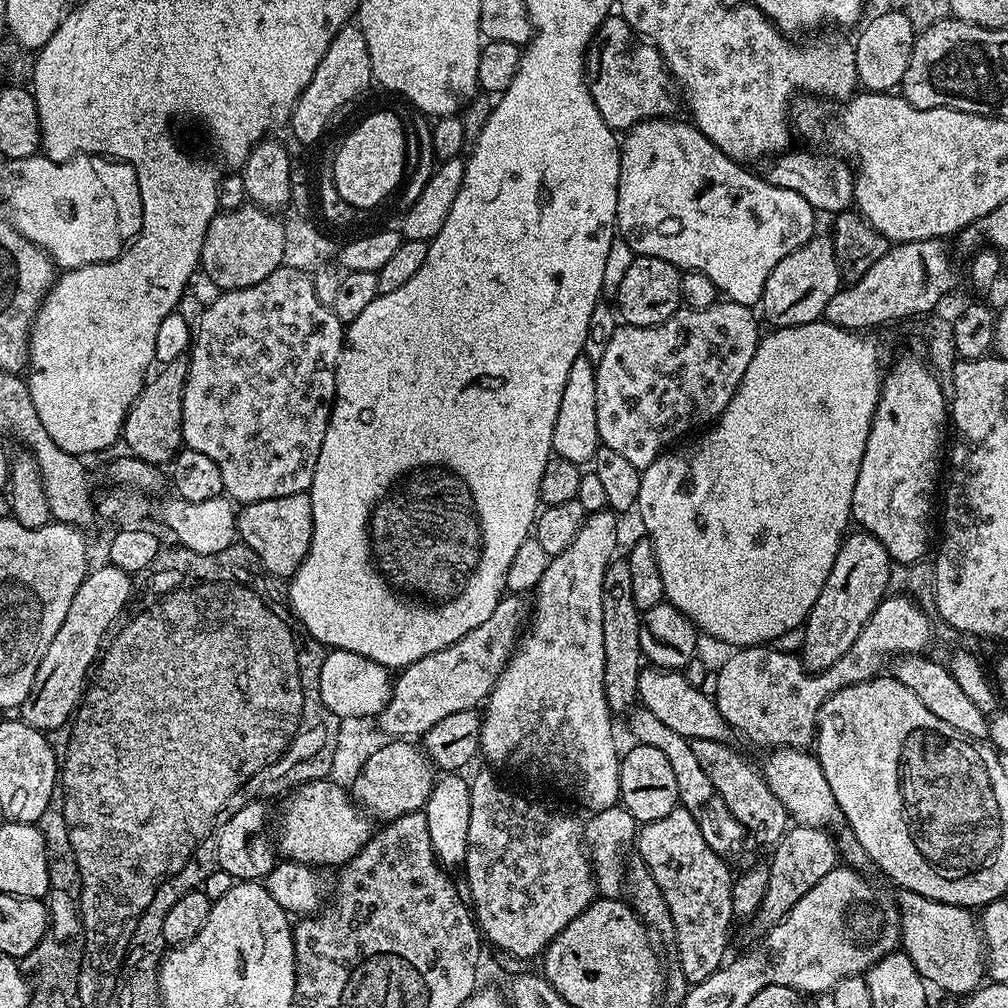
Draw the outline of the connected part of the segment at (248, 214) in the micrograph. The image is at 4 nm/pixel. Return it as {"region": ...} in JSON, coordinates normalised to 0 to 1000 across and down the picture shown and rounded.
{"region":[[[243,200],[236,206],[215,209],[208,224],[204,228],[204,236],[200,240],[198,253],[199,269],[204,270],[207,278],[217,289],[243,287],[255,283],[261,276],[267,275],[276,265],[281,263],[281,240],[283,219],[277,213],[262,209],[249,200]]]}

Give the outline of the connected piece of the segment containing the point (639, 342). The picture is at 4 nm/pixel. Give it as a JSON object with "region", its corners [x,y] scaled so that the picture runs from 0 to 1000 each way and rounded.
{"region":[[[718,296],[711,301],[700,304],[700,308],[688,308],[677,304],[664,317],[656,321],[650,321],[647,325],[638,325],[628,321],[619,321],[612,324],[610,326],[612,329],[604,335],[603,342],[600,343],[599,350],[595,353],[595,361],[593,357],[590,362],[591,390],[593,391],[591,406],[593,407],[593,431],[595,432],[596,441],[605,446],[610,446],[613,450],[618,450],[630,464],[638,466],[643,464],[645,458],[649,458],[652,452],[668,439],[666,437],[670,433],[679,433],[686,425],[694,427],[713,417],[715,411],[720,407],[724,395],[728,395],[728,391],[736,379],[736,371],[740,371],[740,363],[744,363],[744,355],[748,355],[748,347],[754,342],[756,326],[750,322],[749,313],[751,313],[751,311],[743,303],[733,302]]]}

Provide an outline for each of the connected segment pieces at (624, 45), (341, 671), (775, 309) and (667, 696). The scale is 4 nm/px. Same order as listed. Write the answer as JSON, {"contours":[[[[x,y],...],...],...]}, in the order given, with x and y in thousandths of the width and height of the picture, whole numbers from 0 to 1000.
{"contours":[[[[604,14],[587,36],[581,53],[581,74],[585,97],[589,97],[593,113],[608,129],[622,129],[639,119],[663,117],[670,112],[667,110],[671,107],[673,87],[655,51],[632,36],[614,14]]],[[[328,644],[319,657],[317,666],[319,696],[333,712],[374,711],[377,705],[385,699],[385,694],[389,690],[390,678],[386,664],[380,663],[375,657],[359,649],[351,649],[347,645]]],[[[807,233],[793,246],[776,256],[760,276],[752,306],[767,326],[787,325],[814,316],[819,308],[819,300],[827,296],[835,284],[833,265],[827,252],[827,244],[820,233]]],[[[640,662],[633,673],[633,694],[638,702],[645,704],[649,712],[665,720],[669,728],[688,734],[721,735],[724,729],[722,717],[710,703],[709,693],[700,686],[689,683],[681,675],[678,666]]]]}

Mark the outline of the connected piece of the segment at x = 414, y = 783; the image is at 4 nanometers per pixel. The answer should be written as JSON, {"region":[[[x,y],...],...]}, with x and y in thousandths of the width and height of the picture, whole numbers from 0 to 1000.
{"region":[[[389,732],[363,753],[363,758],[347,779],[347,789],[360,805],[370,811],[381,810],[380,813],[386,814],[392,810],[420,803],[435,770],[425,747],[420,741],[413,739],[412,742],[409,738],[412,737],[401,732]]]}

